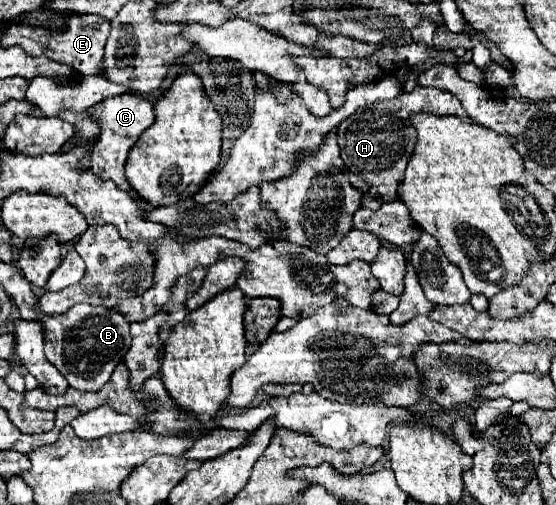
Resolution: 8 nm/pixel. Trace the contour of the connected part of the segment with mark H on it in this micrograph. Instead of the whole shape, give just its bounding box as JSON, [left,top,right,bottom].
[337,86,471,210]

